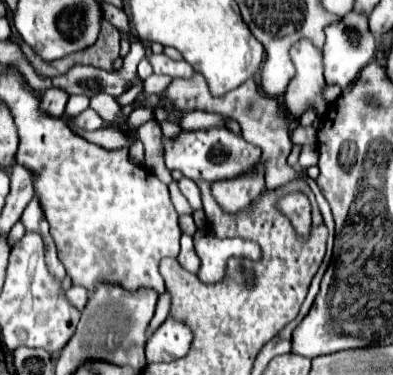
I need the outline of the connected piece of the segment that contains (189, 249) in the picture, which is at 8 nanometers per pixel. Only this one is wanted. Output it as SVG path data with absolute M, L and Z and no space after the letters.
M182 235L182 249L180 249L180 255L178 255L178 263L190 273L196 273L200 269L200 259L194 251L192 237L188 237L188 235Z

